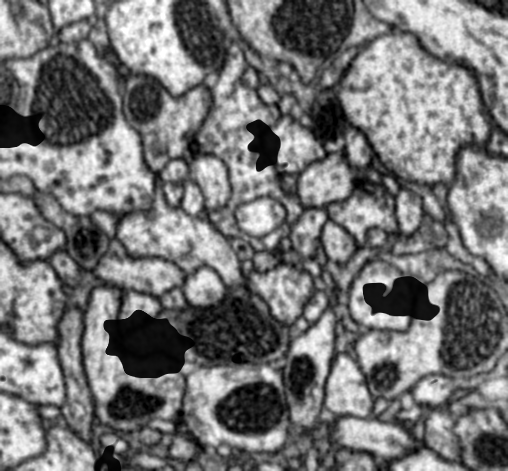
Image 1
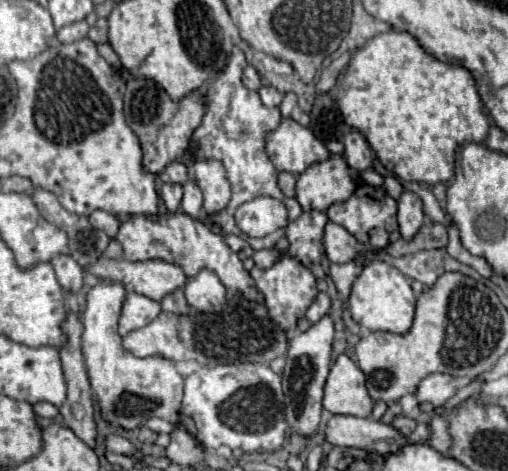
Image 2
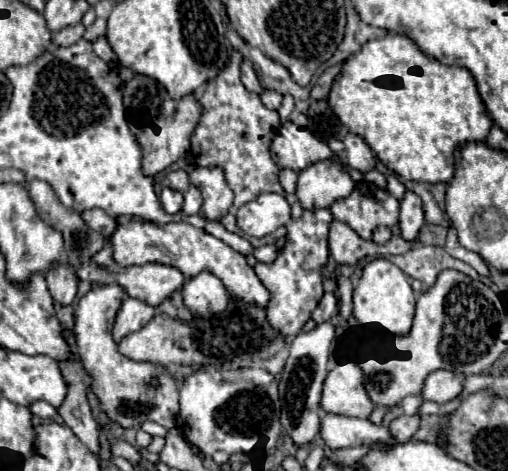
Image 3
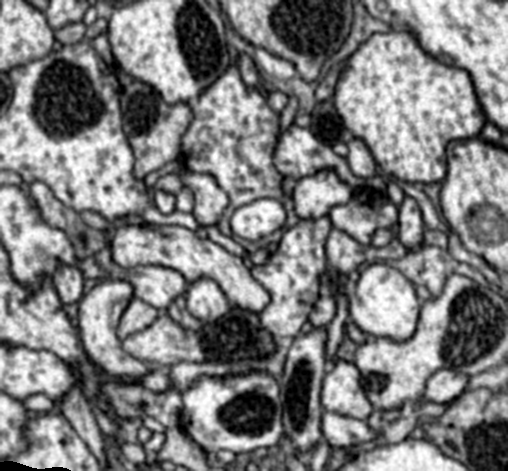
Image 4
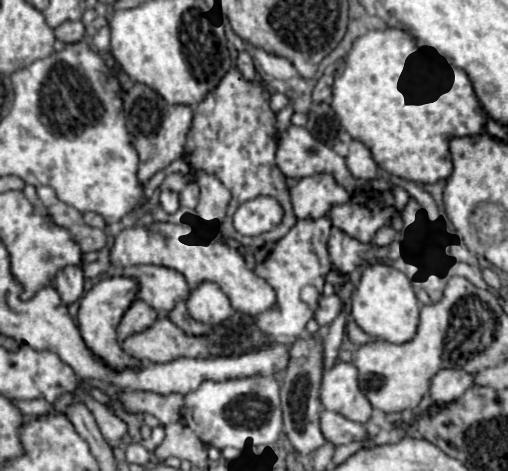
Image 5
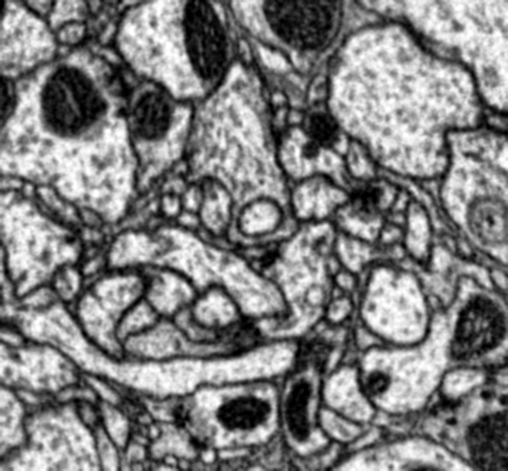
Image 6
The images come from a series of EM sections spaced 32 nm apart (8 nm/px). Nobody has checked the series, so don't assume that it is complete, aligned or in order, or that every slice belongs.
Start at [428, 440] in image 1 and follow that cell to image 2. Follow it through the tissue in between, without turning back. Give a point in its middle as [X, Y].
[440, 437]

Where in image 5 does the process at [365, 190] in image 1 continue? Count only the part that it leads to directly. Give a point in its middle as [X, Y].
[360, 221]

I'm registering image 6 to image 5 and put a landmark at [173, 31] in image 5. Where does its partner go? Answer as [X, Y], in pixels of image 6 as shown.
[180, 20]

